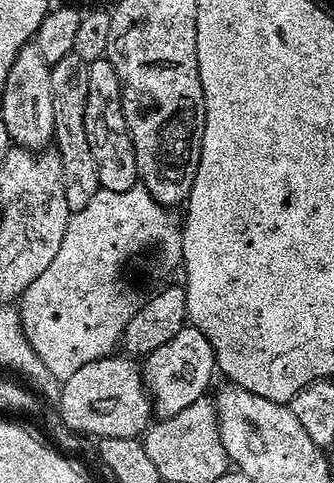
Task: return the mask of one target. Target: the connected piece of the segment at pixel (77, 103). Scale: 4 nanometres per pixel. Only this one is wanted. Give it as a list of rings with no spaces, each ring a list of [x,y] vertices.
[[[69,52],[59,62],[51,65],[51,103],[55,106],[55,150],[63,162],[63,194],[67,194],[70,213],[83,210],[91,198],[102,188],[99,174],[95,171],[95,158],[91,146],[87,146],[87,130],[83,118],[87,110],[87,61],[79,54]]]

